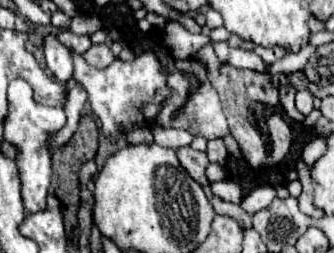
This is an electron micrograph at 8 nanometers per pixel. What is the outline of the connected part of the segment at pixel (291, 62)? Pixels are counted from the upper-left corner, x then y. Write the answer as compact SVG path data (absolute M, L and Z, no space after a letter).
M306 46L304 50L300 50L298 54L286 54L282 60L278 60L276 64L272 64L268 70L270 72L282 72L282 74L292 74L292 72L300 72L306 64L306 60L312 56L312 52L316 50L316 46Z

